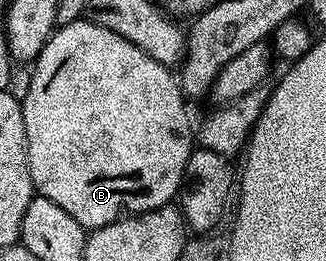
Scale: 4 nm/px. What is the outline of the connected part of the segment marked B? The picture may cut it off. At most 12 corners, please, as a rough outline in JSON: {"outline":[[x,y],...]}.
{"outline":[[78,20],[21,102],[33,189],[86,231],[168,206],[170,67]]}

